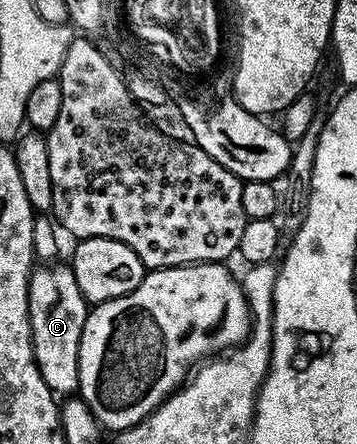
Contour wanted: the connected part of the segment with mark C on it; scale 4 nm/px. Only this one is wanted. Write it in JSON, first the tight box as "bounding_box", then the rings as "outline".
{"bounding_box":[29,265,89,397],"outline":[[[39,265],[31,272],[29,281],[29,325],[35,363],[39,366],[45,385],[59,397],[79,390],[79,346],[85,329],[89,304],[77,285],[70,266]]]}

